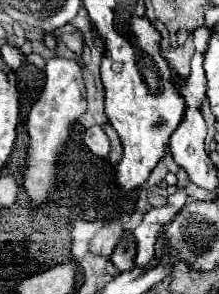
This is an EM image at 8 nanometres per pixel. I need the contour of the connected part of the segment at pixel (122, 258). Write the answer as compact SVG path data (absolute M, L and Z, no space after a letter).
M131 241L127 245L117 247L113 251L113 255L111 255L111 259L113 259L113 263L115 263L115 267L119 271L125 271L125 269L133 267L133 257L135 257L135 249L133 249L133 243Z

